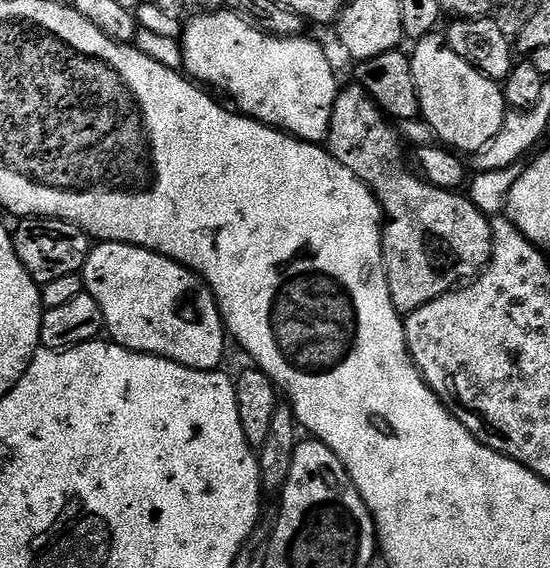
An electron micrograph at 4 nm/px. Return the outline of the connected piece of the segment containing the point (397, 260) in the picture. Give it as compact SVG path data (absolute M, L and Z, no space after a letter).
M344 86L335 98L325 147L337 162L345 165L345 169L353 172L375 194L376 201L383 208L383 268L389 293L400 313L410 313L421 309L421 305L429 305L429 301L441 297L446 291L456 290L464 281L474 280L487 266L491 259L491 219L478 211L466 194L434 187L412 168L411 172L403 156L405 143L388 116L379 110L362 87L350 86Z

